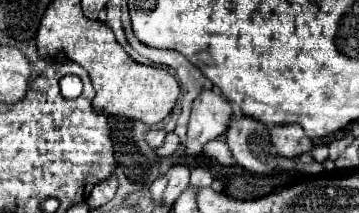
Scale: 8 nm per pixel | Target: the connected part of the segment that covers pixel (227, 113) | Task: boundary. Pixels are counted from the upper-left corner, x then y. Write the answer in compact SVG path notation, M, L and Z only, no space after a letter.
M202 88L200 96L192 104L192 116L188 124L188 154L196 156L202 146L226 132L230 116L234 114L230 102L214 88Z

